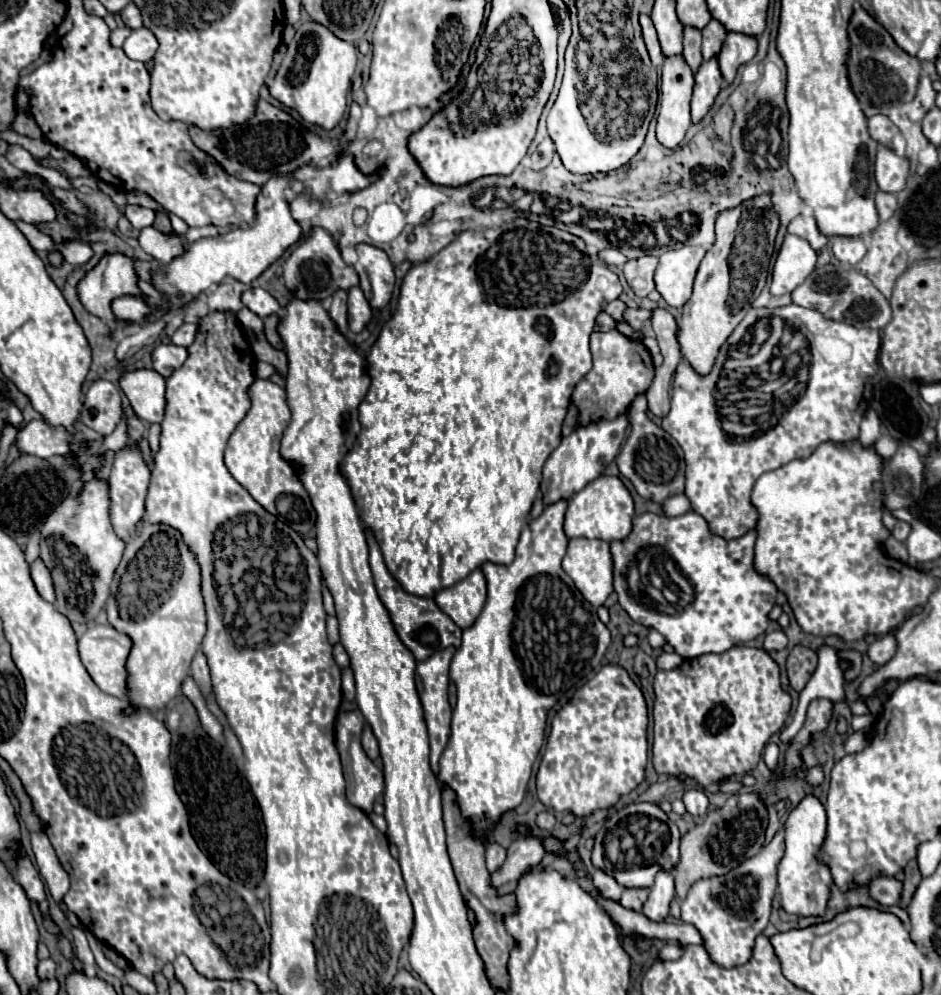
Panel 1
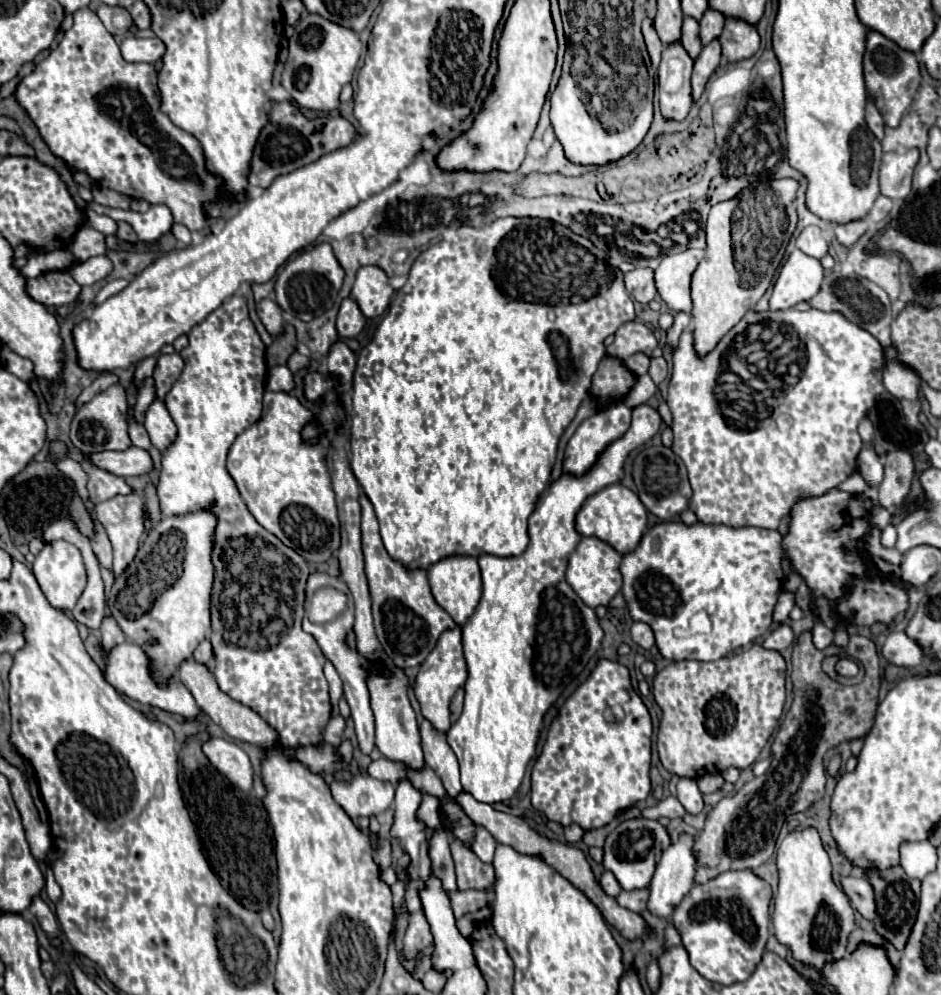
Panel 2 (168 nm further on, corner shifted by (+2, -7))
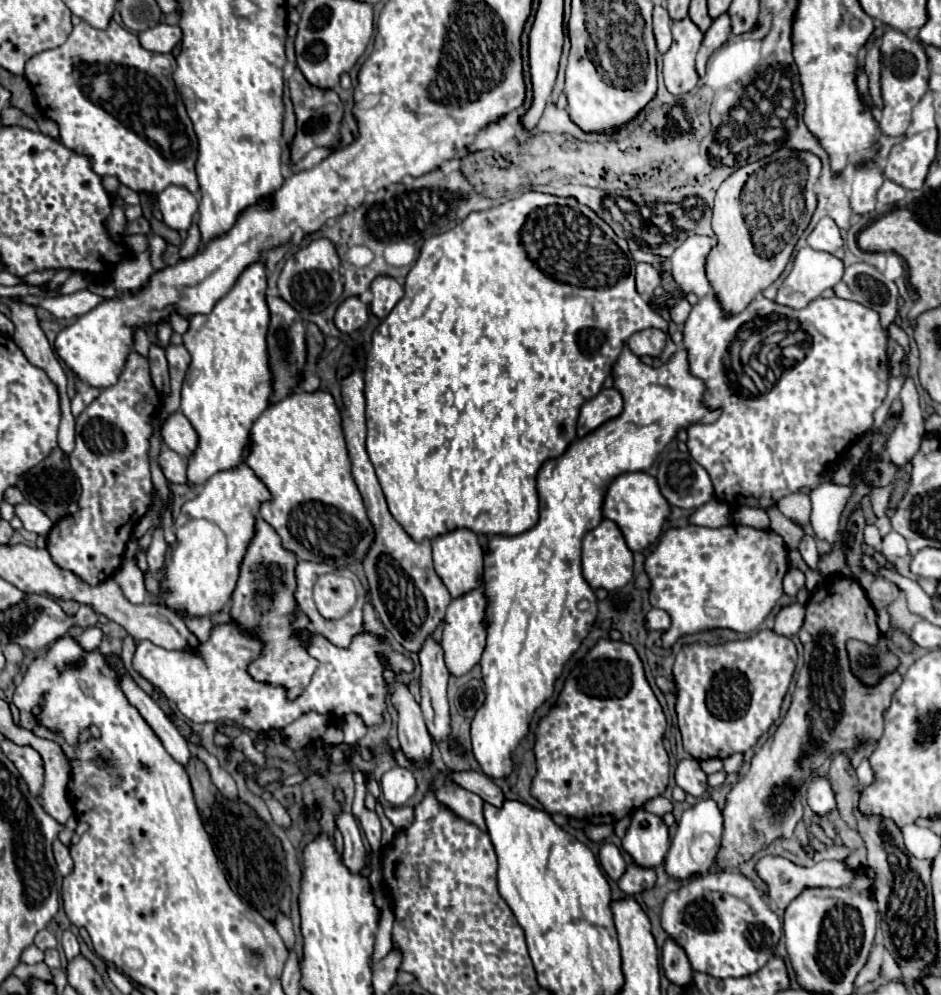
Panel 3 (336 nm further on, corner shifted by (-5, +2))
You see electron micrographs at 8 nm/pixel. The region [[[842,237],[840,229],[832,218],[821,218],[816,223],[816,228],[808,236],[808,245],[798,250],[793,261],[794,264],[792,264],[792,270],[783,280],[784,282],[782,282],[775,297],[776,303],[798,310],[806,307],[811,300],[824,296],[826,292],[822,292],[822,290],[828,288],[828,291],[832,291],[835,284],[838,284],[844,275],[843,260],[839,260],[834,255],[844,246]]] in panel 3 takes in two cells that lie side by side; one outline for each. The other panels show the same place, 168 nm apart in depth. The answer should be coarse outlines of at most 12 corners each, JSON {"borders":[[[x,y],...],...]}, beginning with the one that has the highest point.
{"borders":[[[821,218],[807,244],[834,254],[844,246],[832,218]],[[800,248],[776,303],[798,310],[832,291],[845,266]]]}

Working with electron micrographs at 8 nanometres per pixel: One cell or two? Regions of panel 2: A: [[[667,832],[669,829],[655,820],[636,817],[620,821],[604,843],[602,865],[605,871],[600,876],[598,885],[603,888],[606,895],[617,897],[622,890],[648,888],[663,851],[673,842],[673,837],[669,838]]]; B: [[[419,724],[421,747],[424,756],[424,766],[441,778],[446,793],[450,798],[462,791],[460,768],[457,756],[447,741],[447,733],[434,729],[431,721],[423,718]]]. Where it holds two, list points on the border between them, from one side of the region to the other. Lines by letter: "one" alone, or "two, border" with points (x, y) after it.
A: two, border (605, 870), (607, 869), (616, 878), (622, 889)
B: one

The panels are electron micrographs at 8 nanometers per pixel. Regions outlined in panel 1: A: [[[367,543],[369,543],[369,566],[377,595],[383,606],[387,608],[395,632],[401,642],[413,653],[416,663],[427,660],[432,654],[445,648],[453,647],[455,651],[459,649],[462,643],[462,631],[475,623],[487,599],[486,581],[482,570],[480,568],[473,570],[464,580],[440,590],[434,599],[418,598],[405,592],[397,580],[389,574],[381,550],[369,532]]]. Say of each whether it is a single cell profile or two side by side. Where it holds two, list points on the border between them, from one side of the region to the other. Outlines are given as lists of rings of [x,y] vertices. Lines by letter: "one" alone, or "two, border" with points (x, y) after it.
A: two, border (434, 599), (436, 605), (461, 631)

